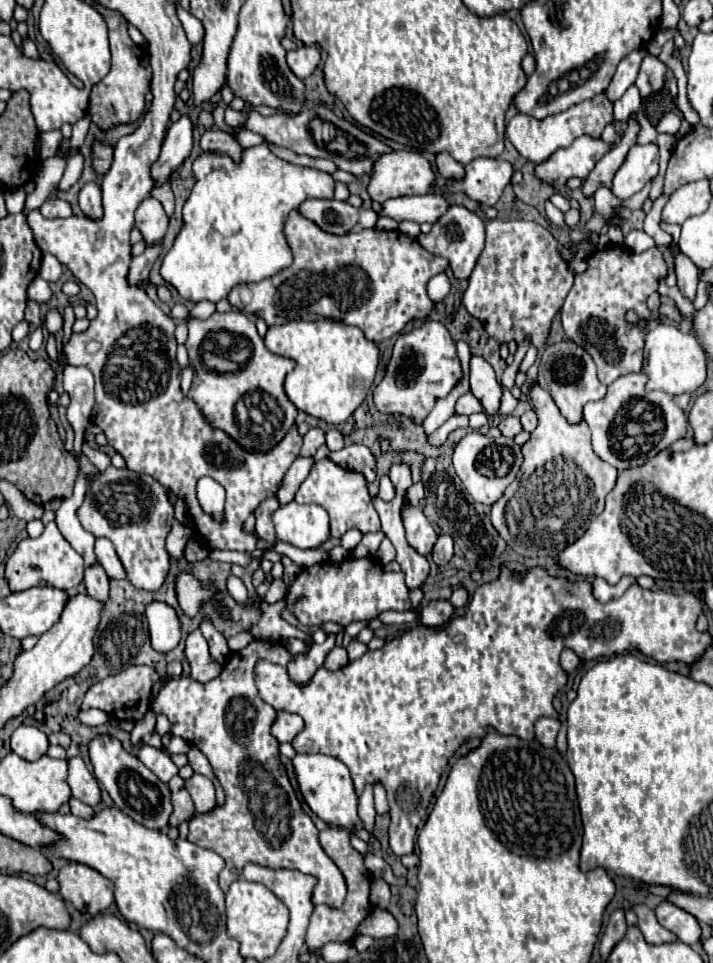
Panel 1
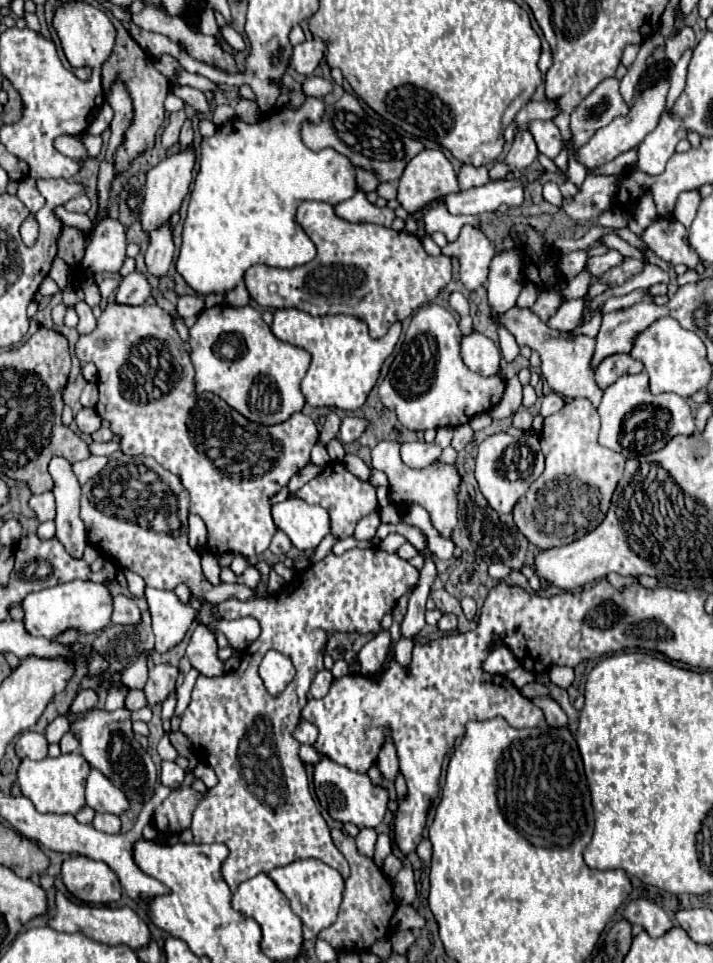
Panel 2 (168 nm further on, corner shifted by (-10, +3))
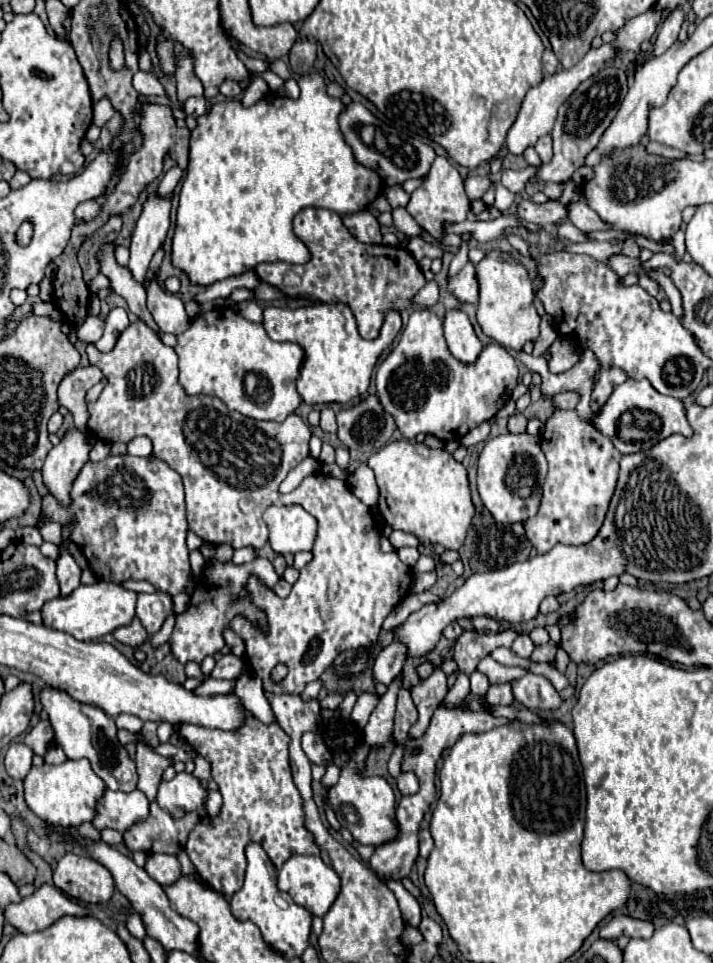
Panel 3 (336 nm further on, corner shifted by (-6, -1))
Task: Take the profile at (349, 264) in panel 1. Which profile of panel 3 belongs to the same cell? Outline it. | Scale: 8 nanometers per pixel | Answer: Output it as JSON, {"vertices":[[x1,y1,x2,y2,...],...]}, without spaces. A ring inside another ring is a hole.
{"vertices":[[305,208,301,210,295,220,295,234,301,238,301,242,307,246,311,252,311,260,303,266,295,264,283,264,283,262,273,262,273,264,259,264,255,268,257,276,263,282,269,282,283,290,287,296,307,296,313,298,315,302,345,302,353,310,353,316,357,320,359,334,367,340,377,338,381,324,383,324,383,314,391,308,395,310,405,310,413,302,411,298,425,286,425,276,419,270,419,264,413,260,413,256,407,250,401,248,391,248,391,246,367,246,361,242,355,242,351,238,349,230,343,226,341,218,331,212,331,210,321,210,321,208],[287,272,295,272,301,276,299,286,285,286,283,276]]}

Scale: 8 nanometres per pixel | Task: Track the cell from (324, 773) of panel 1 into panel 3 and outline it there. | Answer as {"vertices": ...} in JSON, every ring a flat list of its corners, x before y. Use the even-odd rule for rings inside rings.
{"vertices":[[353,760,345,768,341,768,339,782,333,788,329,788,329,804,333,806,339,824,347,828,353,834,353,838,361,844,381,846,385,842,395,840,399,834,399,826,395,820,393,788,379,776,373,778,359,776]]}

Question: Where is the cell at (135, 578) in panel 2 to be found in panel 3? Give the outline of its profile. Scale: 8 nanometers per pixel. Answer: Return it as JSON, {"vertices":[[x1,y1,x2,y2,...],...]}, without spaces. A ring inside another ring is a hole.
{"vertices":[[167,592,139,594,137,598,137,618,141,620,149,636,161,630,165,618,171,612,173,612,173,598]]}

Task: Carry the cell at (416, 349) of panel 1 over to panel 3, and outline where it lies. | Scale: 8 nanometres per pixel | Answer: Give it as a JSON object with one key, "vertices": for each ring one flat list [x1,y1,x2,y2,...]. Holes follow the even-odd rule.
{"vertices":[[417,308,409,316,409,322,401,334,399,344,379,364,375,378,377,378,377,396,383,408,395,416,399,432,405,438,429,434,443,442,449,442,449,440,461,440,471,428,479,426,481,422,487,422,503,408,503,404,511,398,511,392,519,382,519,368,517,368,515,358,499,344,483,346,479,358,471,364,457,360,449,352,447,342,443,338,443,320,427,308,423,310]]}

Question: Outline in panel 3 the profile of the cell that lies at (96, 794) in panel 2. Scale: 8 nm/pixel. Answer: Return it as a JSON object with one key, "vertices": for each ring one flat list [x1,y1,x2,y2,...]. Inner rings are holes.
{"vertices":[[107,790,101,798,101,806,93,820,93,826,97,830,113,828,123,834,135,822,141,822,147,816,149,816,149,802,143,792,135,790,125,794,125,792]]}

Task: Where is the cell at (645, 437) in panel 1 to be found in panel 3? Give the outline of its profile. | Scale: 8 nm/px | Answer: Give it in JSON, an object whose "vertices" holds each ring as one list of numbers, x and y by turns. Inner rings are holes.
{"vertices":[[627,378,621,386,613,390,603,410,593,418,593,426,599,432,603,432,603,436,607,436,621,454,649,450,659,440,671,434,683,434,685,438,693,436,681,400,659,394,647,380,631,380,631,378]]}

